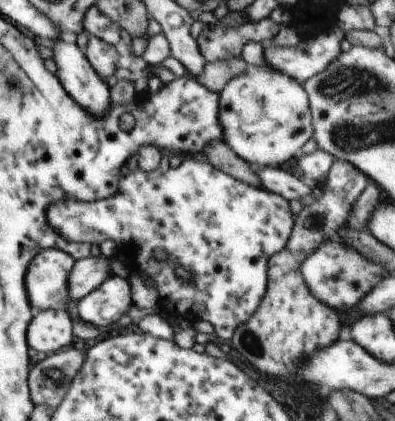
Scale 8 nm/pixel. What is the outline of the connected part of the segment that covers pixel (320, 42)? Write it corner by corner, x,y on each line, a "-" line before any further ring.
339,26
327,28
316,38
301,41
297,46
278,48
278,46
268,45
264,51
264,62
268,64
271,70
279,71
281,74
286,74
292,79
296,79
300,84
306,80
323,72
328,66
342,54
341,42
345,39
345,32

